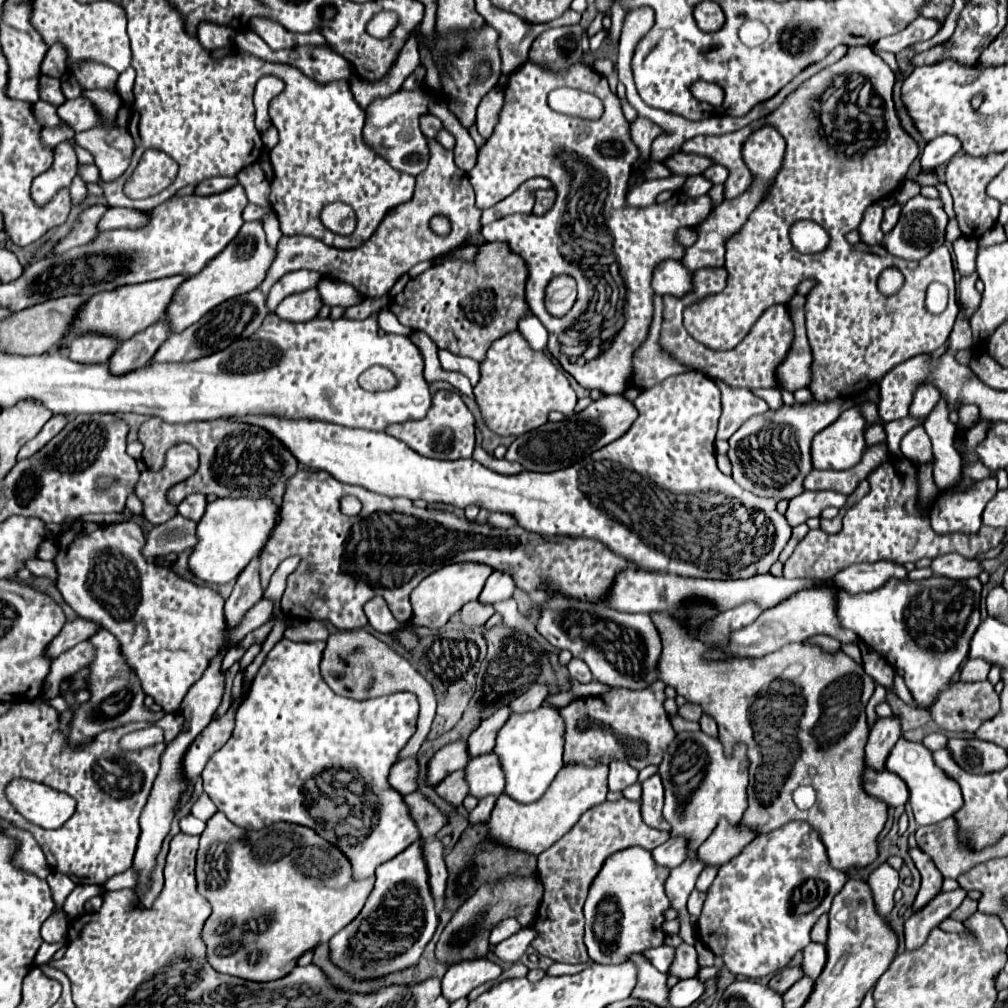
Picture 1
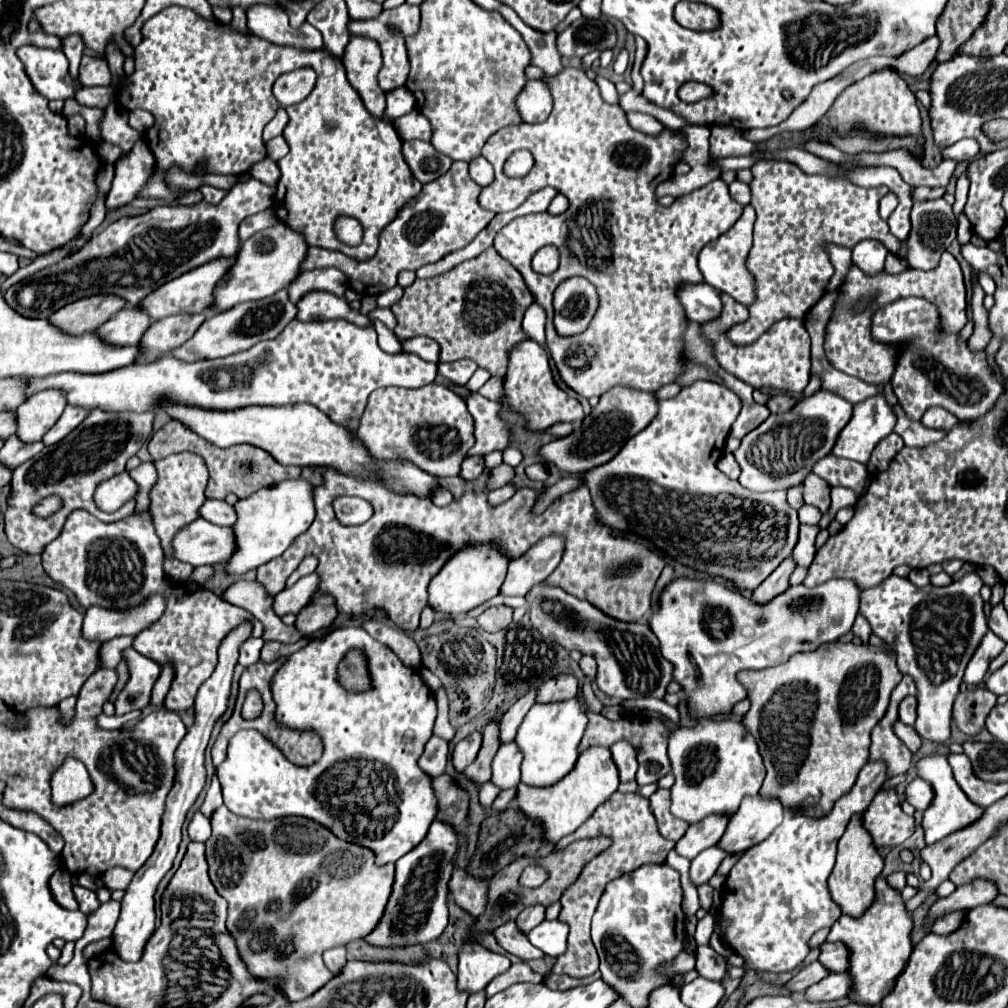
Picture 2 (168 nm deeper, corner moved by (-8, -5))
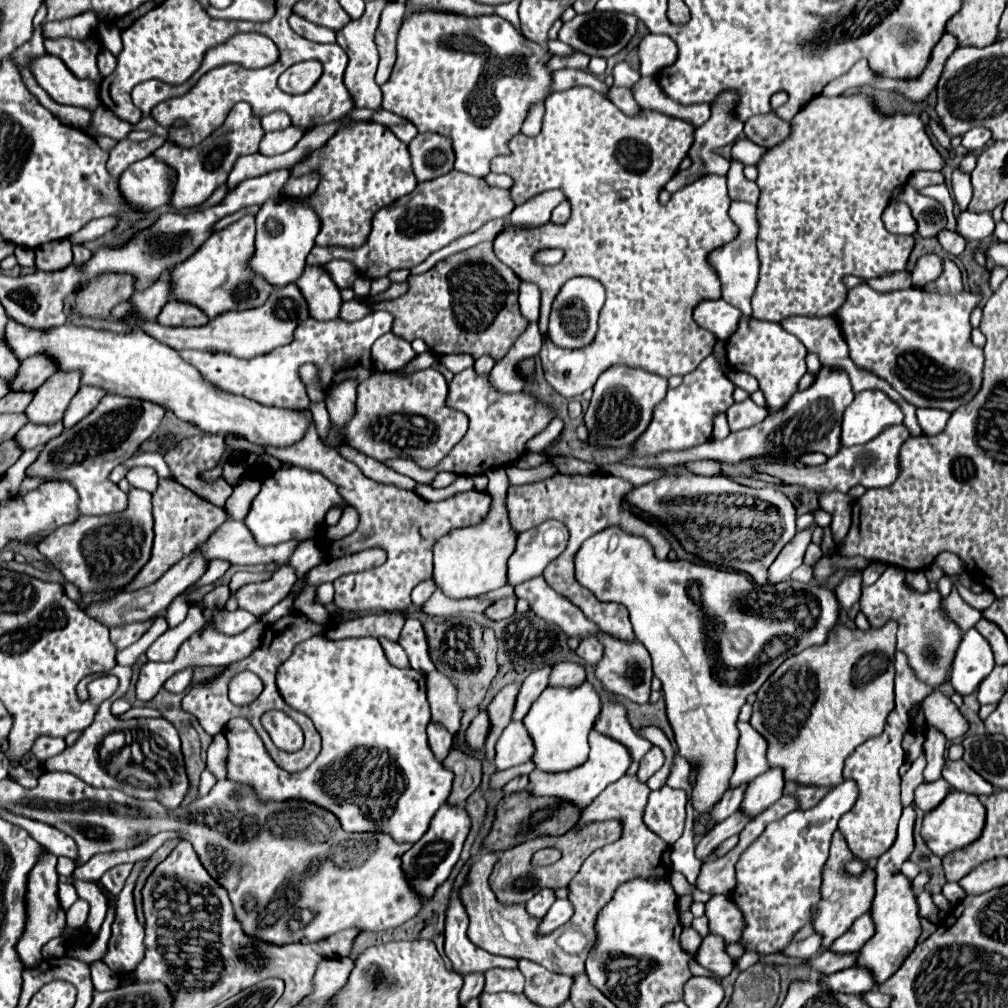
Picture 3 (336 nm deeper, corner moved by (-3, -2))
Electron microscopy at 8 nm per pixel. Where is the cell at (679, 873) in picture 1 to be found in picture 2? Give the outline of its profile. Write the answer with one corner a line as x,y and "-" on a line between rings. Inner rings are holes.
717,845
709,847
705,851
701,851
693,861
691,861
691,869
689,869
689,877
693,881
695,887
709,883
709,879
715,875
717,867
721,865
725,857
725,851
721,851

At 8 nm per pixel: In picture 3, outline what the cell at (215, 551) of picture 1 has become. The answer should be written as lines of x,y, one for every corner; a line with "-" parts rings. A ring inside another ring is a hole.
288,466
264,478
262,490
254,498
252,508
246,516
246,526
260,546
276,546
286,540
308,540
314,538
318,528
324,524
324,516
330,508
346,506
344,500
338,500
342,500
338,494
338,486
326,480
320,472
312,472
300,466

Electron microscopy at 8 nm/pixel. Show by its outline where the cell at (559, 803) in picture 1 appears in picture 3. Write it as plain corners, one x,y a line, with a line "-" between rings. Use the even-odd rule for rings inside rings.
592,730
590,732
590,756
588,756
588,760
582,766
578,766
574,770
568,770
568,772
548,772
548,774
534,770
530,774
528,790
532,794
536,794
536,796
568,798
576,806
586,808
608,784
612,784
618,778
622,778
630,764
632,764
632,756
630,756
626,746
618,744
618,740
612,740
610,736
602,736
600,732

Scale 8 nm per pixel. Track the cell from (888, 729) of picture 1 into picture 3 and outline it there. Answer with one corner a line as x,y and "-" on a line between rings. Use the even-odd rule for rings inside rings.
846,780
818,806
810,810
796,810
776,822
770,822
740,856
736,864
738,884
732,898
746,918
746,928
740,942
748,950
758,950
762,956
776,954
788,946
794,932
810,922
812,906
820,900
820,876
824,862
828,860
832,832
838,828
842,814
854,806
856,798
856,784

